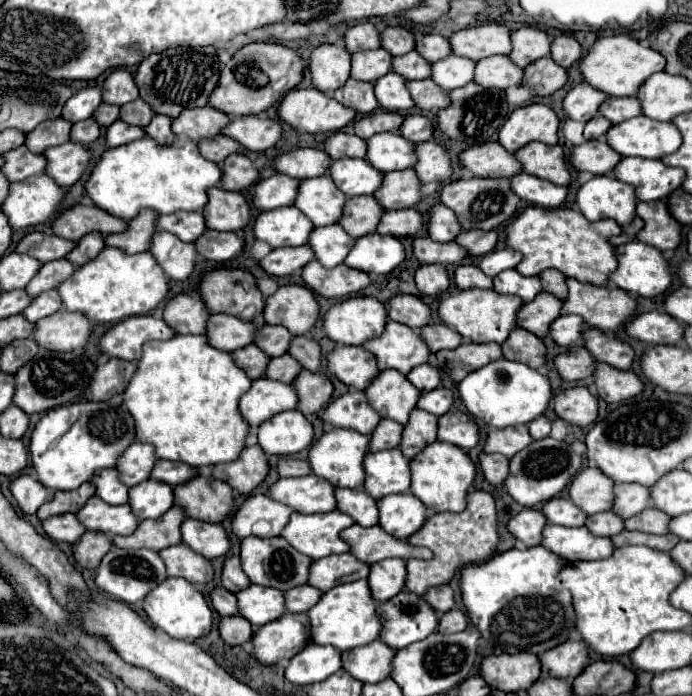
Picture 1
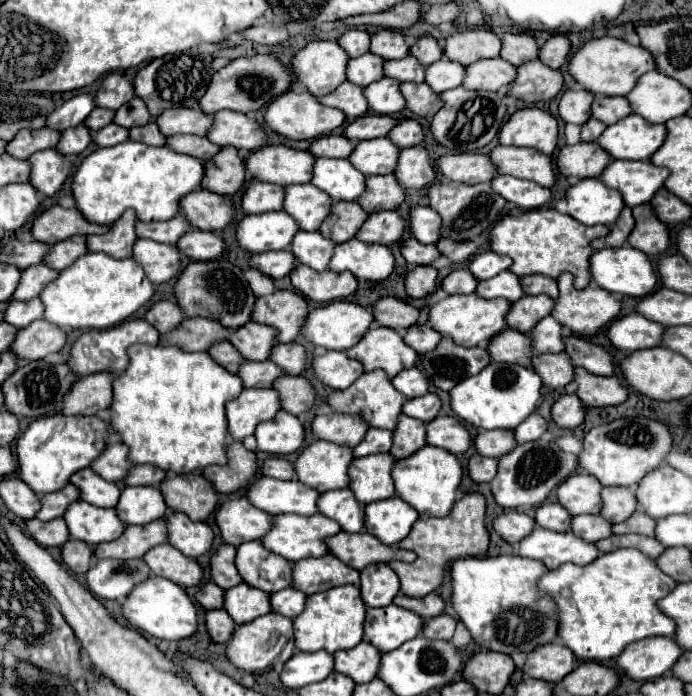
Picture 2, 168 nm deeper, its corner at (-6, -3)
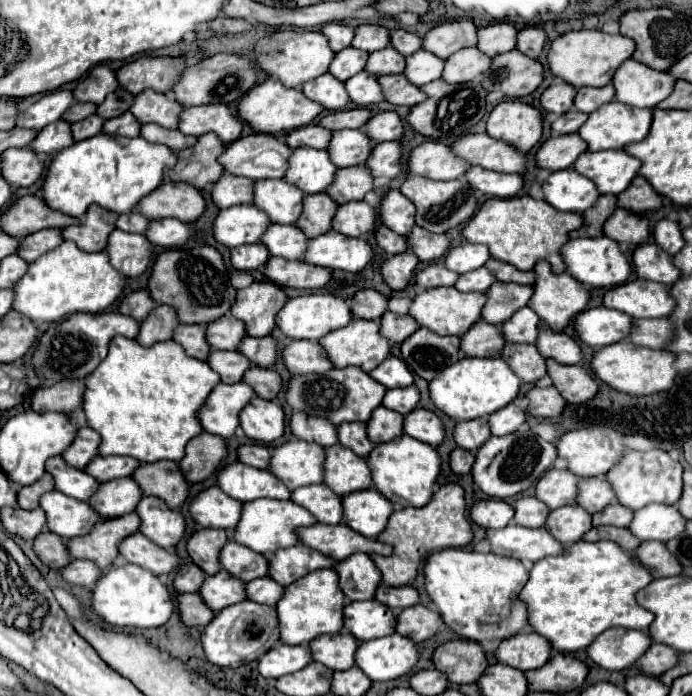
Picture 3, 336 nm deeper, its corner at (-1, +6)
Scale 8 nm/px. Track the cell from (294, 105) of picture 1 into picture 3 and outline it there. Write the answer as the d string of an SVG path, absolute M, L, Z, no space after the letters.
M268 77L266 81L254 85L246 95L242 95L236 109L238 109L238 117L244 123L248 123L256 133L276 135L276 133L282 133L282 131L292 131L296 127L310 125L322 113L324 107L306 99L306 95L302 95L302 91L288 89L278 79Z

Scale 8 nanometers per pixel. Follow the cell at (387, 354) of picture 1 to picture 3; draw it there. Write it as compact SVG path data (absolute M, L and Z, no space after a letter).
M352 319L346 327L326 333L318 343L334 367L360 367L372 371L390 355L390 343L378 333L378 321Z

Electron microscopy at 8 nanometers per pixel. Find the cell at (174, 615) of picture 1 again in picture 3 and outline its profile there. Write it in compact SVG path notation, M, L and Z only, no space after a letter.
M126 563L120 567L112 565L94 583L92 609L108 625L146 629L146 627L164 625L170 619L170 615L174 613L174 603L172 603L172 597L170 597L166 585L162 585L154 573L142 571L140 567Z

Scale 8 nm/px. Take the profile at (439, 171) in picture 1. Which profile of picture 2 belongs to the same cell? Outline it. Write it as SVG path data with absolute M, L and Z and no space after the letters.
M413 146L401 150L395 176L405 188L425 188L435 182L437 170L431 164L429 152L423 146Z

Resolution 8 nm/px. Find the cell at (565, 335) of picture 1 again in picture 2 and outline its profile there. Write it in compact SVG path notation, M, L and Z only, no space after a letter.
M553 316L543 318L531 332L535 340L535 350L539 354L543 352L563 352L565 342L563 342L563 324L553 320Z

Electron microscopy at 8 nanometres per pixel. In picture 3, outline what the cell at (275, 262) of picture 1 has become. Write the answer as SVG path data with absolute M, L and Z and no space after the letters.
M262 243L254 245L242 245L236 249L230 249L230 261L240 271L254 271L260 269L266 263L266 247Z

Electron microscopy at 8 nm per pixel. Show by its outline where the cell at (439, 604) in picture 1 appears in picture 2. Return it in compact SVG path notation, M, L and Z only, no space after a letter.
M427 594L423 598L409 598L409 596L397 596L393 600L395 604L407 608L407 610L413 610L413 612L419 612L423 618L435 618L439 614L443 614L445 610L445 602L439 594Z

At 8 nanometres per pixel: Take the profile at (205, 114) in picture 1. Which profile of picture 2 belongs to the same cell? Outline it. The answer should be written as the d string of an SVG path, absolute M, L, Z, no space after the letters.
M175 108L171 112L163 112L163 116L159 116L155 122L159 124L163 136L175 136L175 134L205 136L213 126L213 116L205 114L203 110Z

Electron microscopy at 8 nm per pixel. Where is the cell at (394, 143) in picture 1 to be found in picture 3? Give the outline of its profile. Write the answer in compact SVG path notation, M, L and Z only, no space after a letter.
M342 129L332 133L326 151L336 167L362 165L372 151L372 141L366 139L366 133L360 129Z

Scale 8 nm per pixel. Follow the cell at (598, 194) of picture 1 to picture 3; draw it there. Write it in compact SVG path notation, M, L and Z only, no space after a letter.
M572 169L554 171L544 183L542 183L544 201L556 207L558 211L572 211L582 213L594 205L598 199L598 189L590 179L578 175Z

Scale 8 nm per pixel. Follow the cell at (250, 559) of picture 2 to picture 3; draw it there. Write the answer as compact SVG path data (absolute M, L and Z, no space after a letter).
M228 541L220 551L220 565L230 575L242 579L244 583L264 577L268 573L268 563L264 555L258 555L256 551L250 551L248 547L242 547L240 543Z

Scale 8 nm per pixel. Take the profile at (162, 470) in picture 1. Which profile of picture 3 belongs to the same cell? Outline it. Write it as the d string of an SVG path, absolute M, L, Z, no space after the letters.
M96 457L84 467L84 471L88 475L92 475L96 481L104 483L110 479L132 475L132 471L138 465L140 463L136 459L130 459L130 457Z

